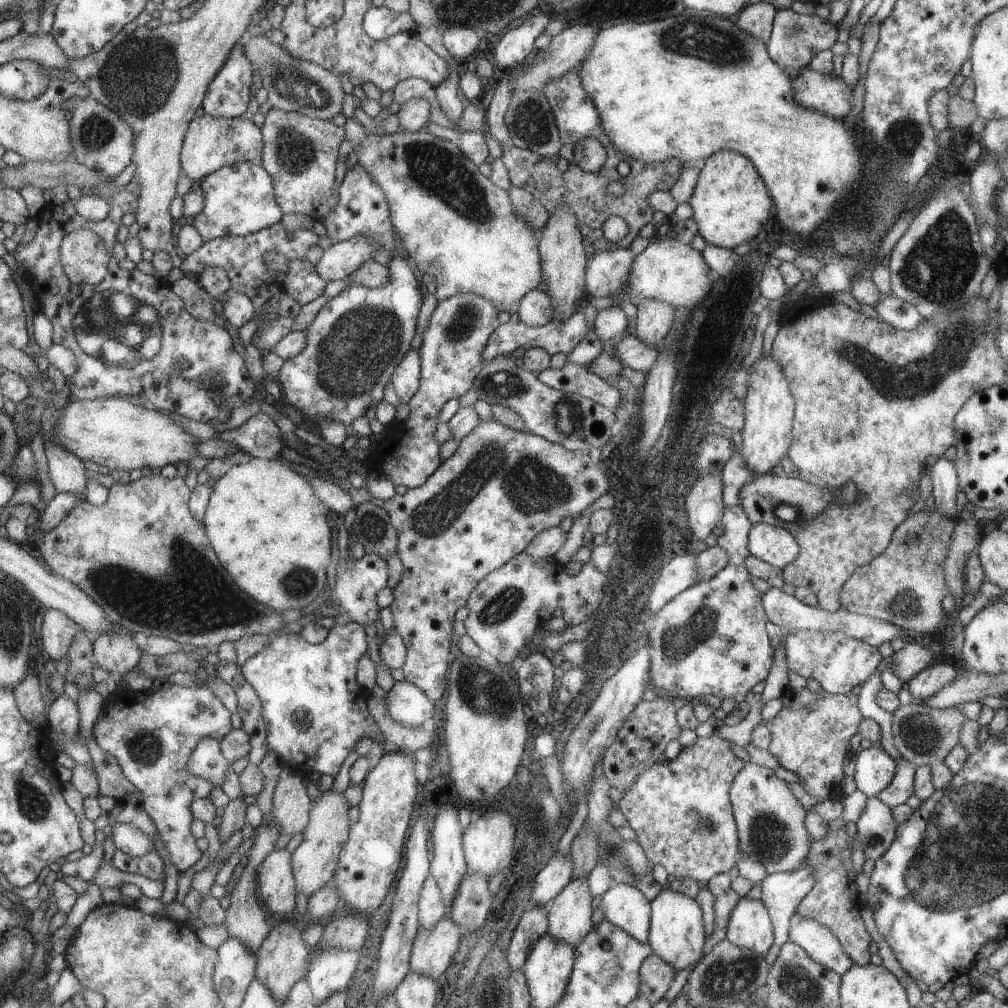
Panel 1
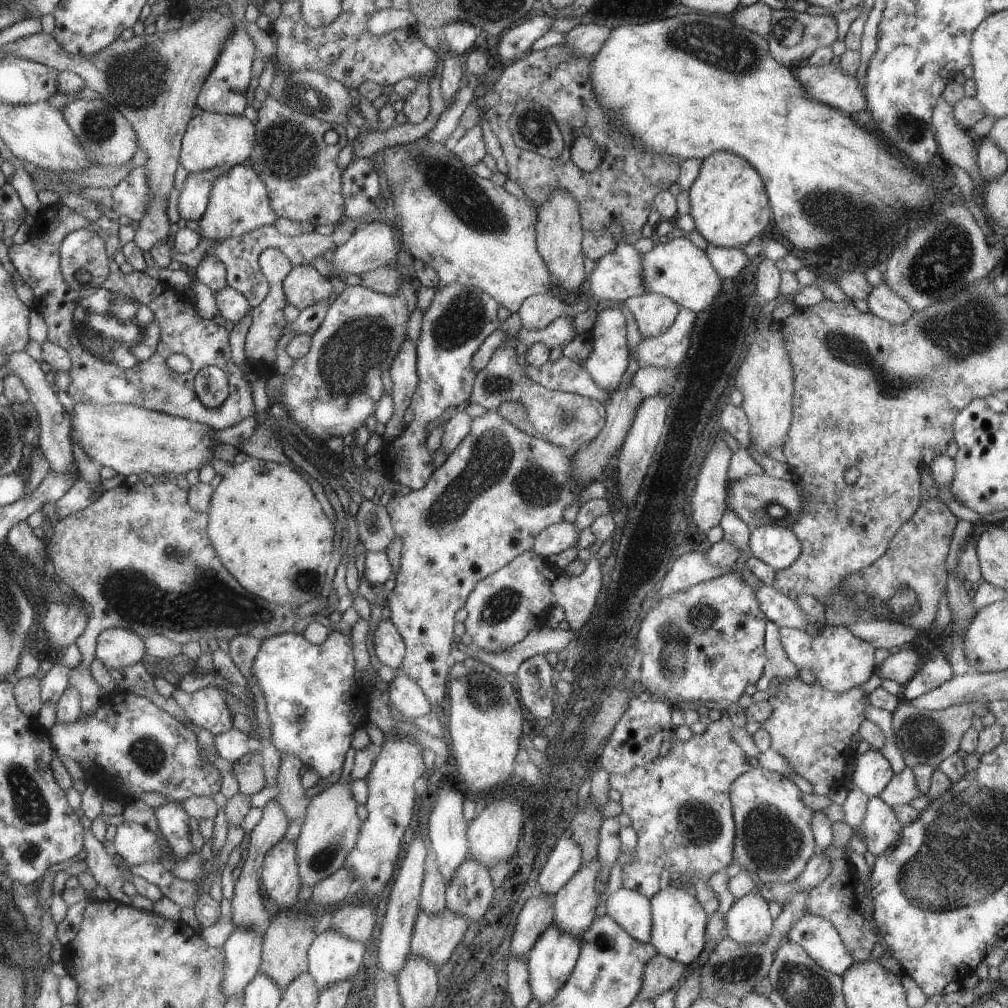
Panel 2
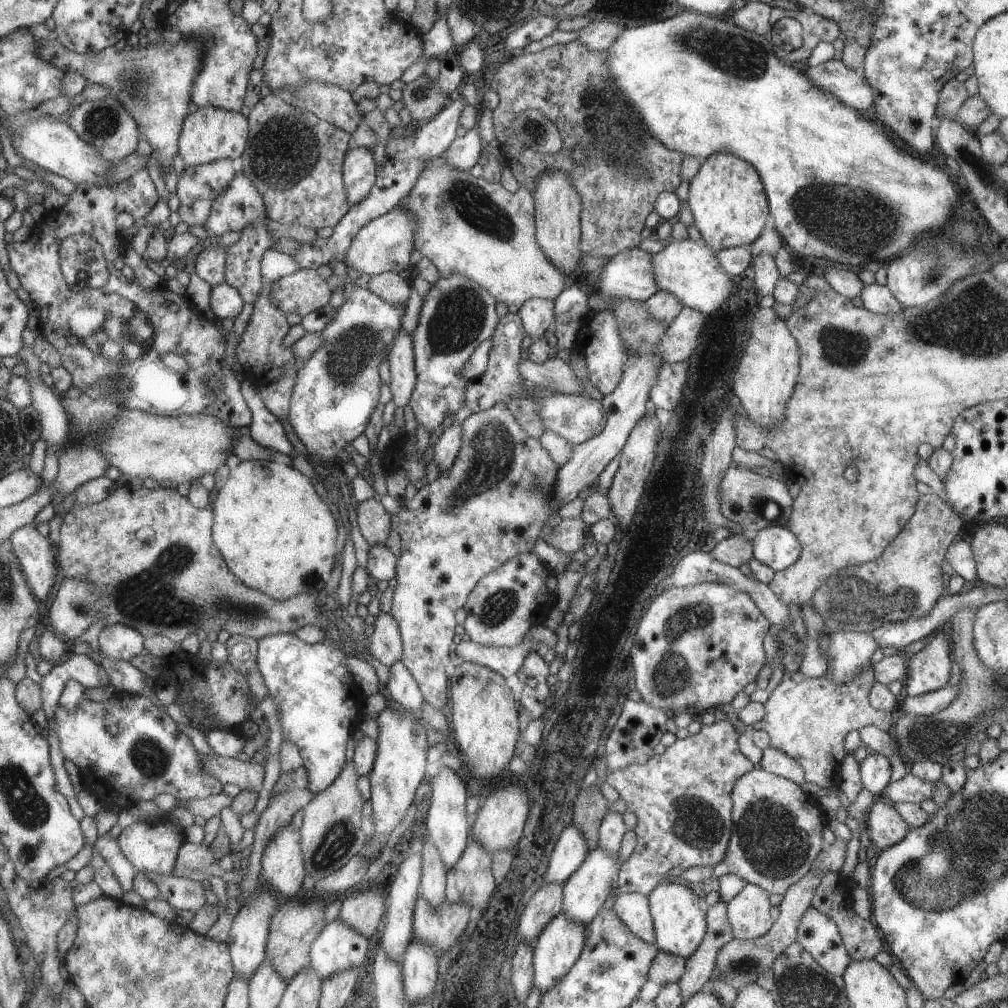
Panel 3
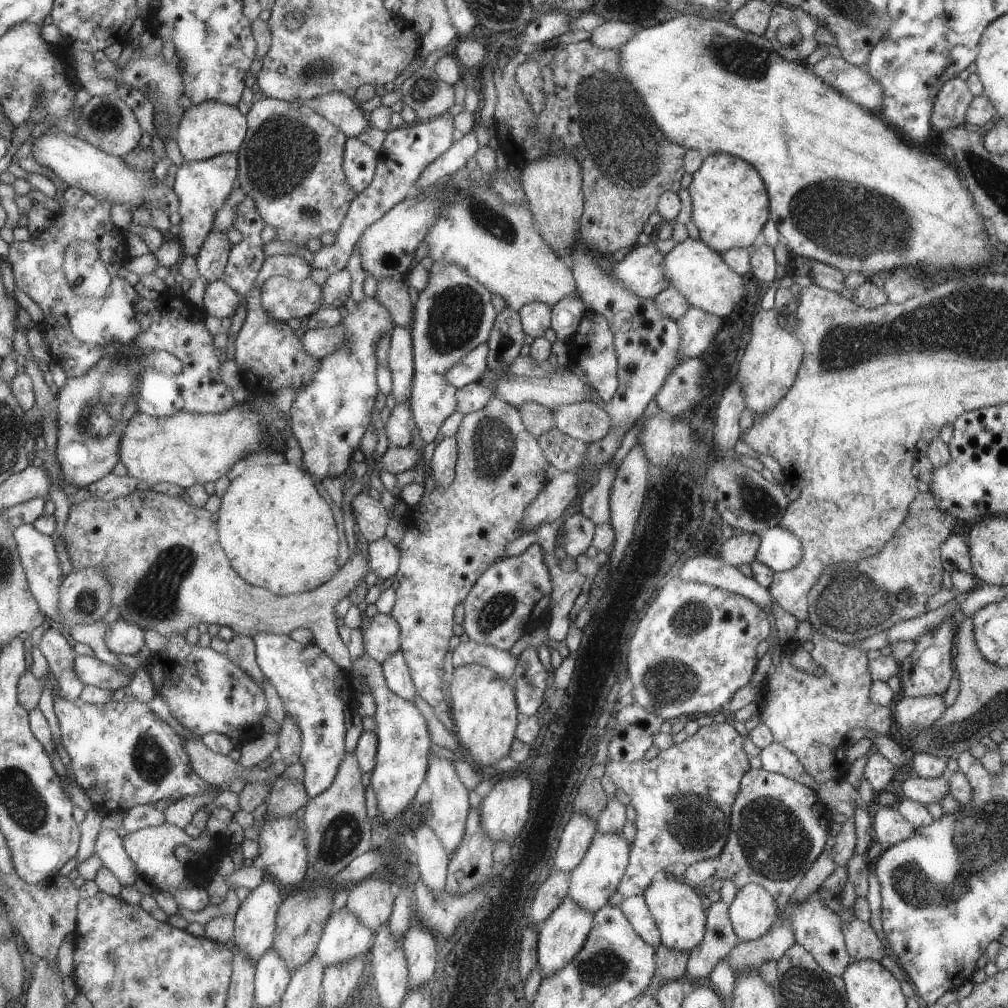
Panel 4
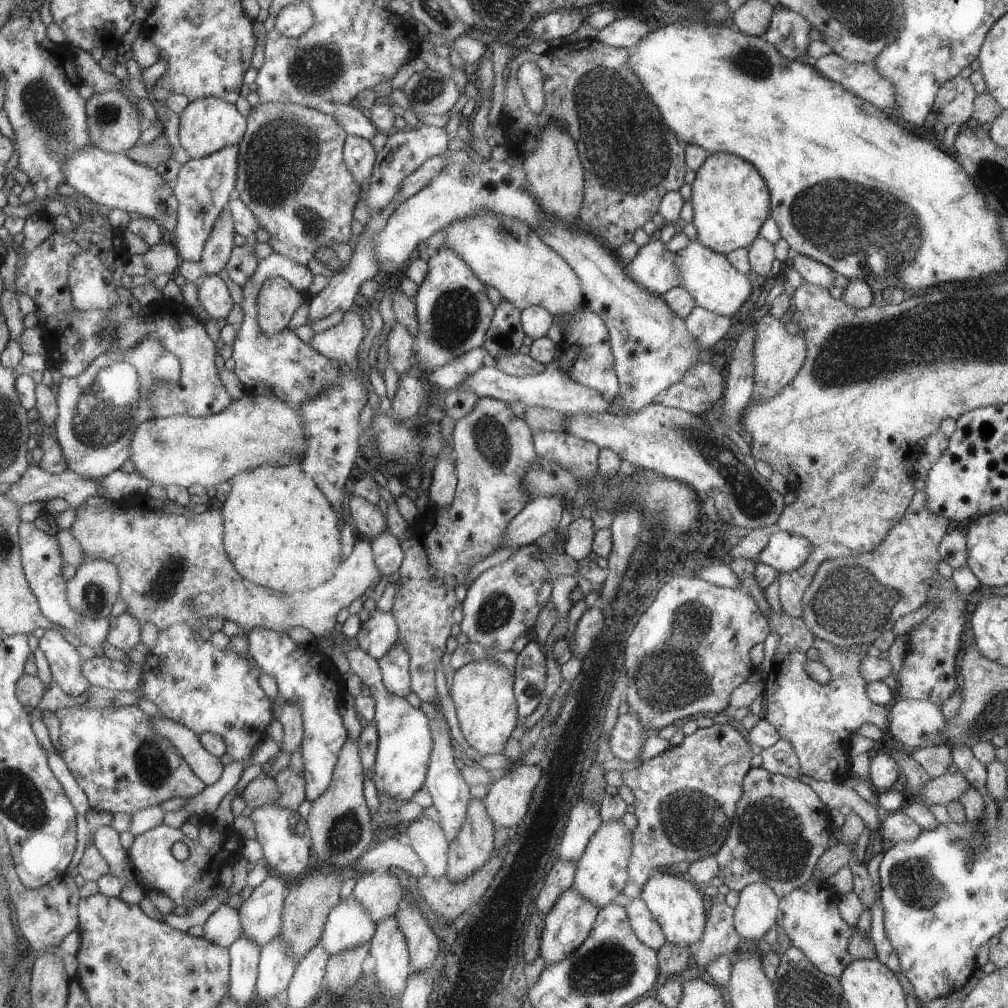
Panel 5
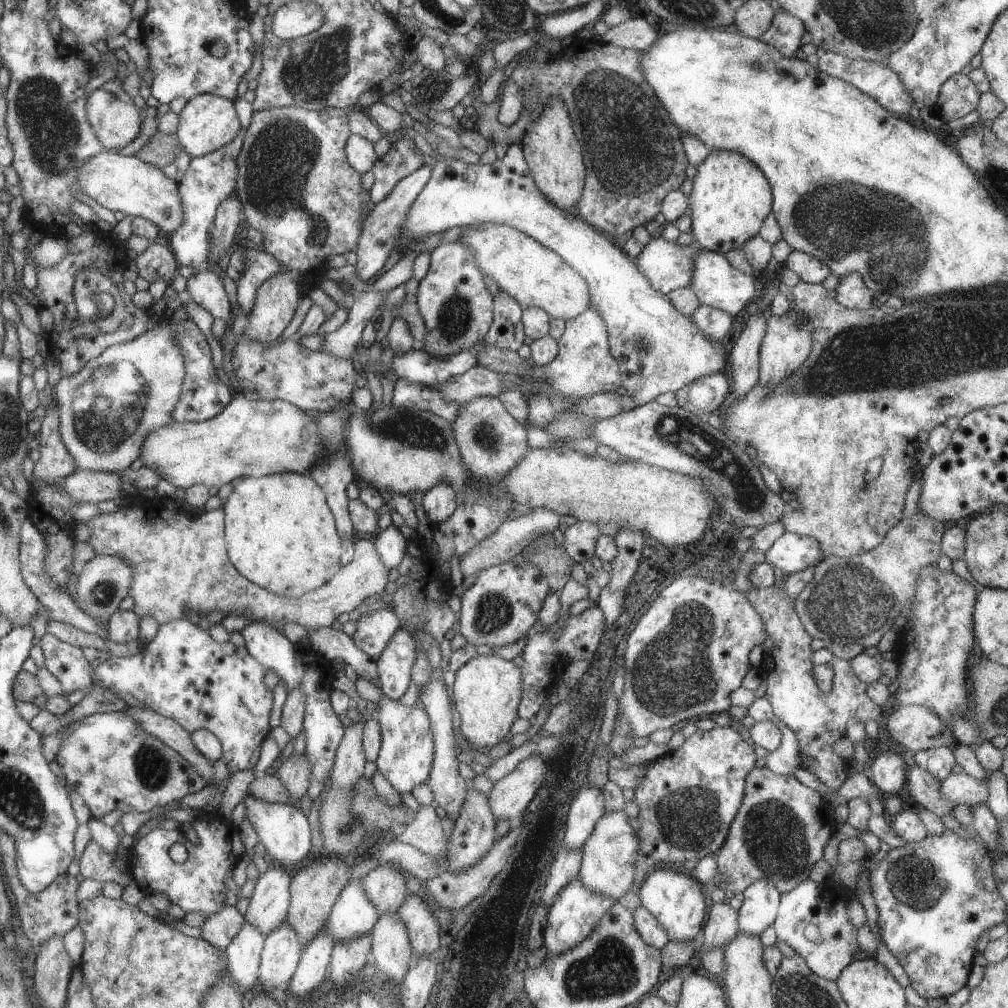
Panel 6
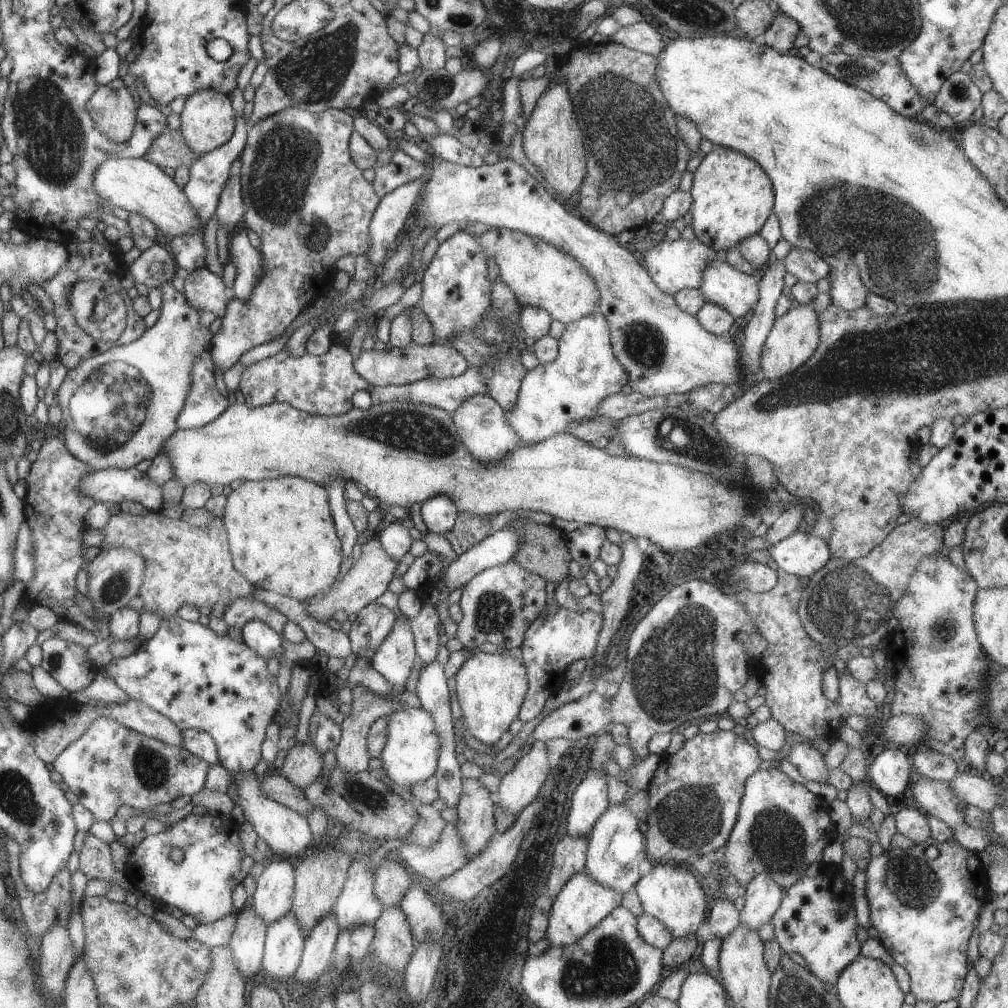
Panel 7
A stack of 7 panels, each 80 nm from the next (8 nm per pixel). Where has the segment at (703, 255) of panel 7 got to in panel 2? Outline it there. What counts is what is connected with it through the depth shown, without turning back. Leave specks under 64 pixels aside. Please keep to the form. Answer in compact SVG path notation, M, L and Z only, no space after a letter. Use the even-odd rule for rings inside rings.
M619 241L610 253L604 254L595 261L593 271L586 278L584 293L589 293L598 299L610 299L616 302L649 293L642 279L642 256L633 245Z

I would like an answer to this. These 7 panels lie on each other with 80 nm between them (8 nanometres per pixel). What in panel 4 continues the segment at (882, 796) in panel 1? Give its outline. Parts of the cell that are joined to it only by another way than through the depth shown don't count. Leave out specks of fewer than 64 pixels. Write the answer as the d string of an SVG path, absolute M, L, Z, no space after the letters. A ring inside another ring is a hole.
M913 775L899 785L897 794L900 798L905 797L924 805L939 804L946 794L950 794L950 788L943 775L932 779Z

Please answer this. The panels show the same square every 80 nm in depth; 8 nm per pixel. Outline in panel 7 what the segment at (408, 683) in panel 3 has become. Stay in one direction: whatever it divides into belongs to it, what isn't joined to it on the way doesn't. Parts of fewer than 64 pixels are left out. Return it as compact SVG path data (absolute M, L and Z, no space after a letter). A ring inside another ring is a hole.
M405 615L396 616L383 642L370 659L370 666L389 682L392 691L388 697L405 690L405 680L411 674L417 656L414 636Z

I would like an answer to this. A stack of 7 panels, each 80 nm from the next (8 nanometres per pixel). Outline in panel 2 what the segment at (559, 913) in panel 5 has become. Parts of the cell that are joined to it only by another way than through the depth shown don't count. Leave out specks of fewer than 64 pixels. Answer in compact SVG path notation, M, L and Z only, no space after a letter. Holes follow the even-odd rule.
M551 923L533 943L526 956L529 984L532 998L540 1006L547 1002L561 988L566 978L571 974L580 953L579 939L572 934L561 930L555 923Z

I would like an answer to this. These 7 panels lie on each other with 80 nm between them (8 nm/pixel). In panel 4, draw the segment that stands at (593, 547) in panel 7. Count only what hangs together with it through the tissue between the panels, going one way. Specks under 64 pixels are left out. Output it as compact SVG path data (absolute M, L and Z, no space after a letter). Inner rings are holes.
M580 512L567 518L563 523L565 530L565 536L562 536L561 543L563 550L573 558L583 554L591 544L594 528L593 522L585 518Z

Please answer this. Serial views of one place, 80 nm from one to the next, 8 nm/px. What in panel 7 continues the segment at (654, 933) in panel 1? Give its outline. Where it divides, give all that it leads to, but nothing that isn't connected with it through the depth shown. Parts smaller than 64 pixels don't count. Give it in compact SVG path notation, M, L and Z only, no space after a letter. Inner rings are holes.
M665 862L652 866L650 871L634 884L635 894L642 910L662 922L672 934L672 938L694 933L703 918L707 906L705 894L695 880L695 875L677 863Z

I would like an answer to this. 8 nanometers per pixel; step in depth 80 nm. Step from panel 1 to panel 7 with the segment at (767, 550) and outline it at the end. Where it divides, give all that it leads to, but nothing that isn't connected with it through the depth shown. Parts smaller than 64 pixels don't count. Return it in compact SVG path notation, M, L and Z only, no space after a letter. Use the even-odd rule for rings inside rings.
M803 531L781 539L768 552L783 572L808 579L832 557L821 537Z

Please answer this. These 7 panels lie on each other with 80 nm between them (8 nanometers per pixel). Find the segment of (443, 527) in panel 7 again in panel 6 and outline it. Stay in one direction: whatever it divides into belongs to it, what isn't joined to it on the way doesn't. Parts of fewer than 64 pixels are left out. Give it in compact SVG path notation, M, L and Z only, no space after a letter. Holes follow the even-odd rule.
M449 483L436 484L424 492L422 507L429 524L444 523L456 509L456 496Z

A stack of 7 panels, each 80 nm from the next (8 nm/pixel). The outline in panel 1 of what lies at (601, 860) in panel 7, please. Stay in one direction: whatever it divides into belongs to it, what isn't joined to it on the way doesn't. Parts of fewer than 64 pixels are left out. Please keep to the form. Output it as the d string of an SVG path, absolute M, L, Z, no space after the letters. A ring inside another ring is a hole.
M587 875L572 878L558 893L555 898L544 904L548 927L546 932L555 941L564 942L566 945L577 948L582 938L591 930L591 898L588 887Z

